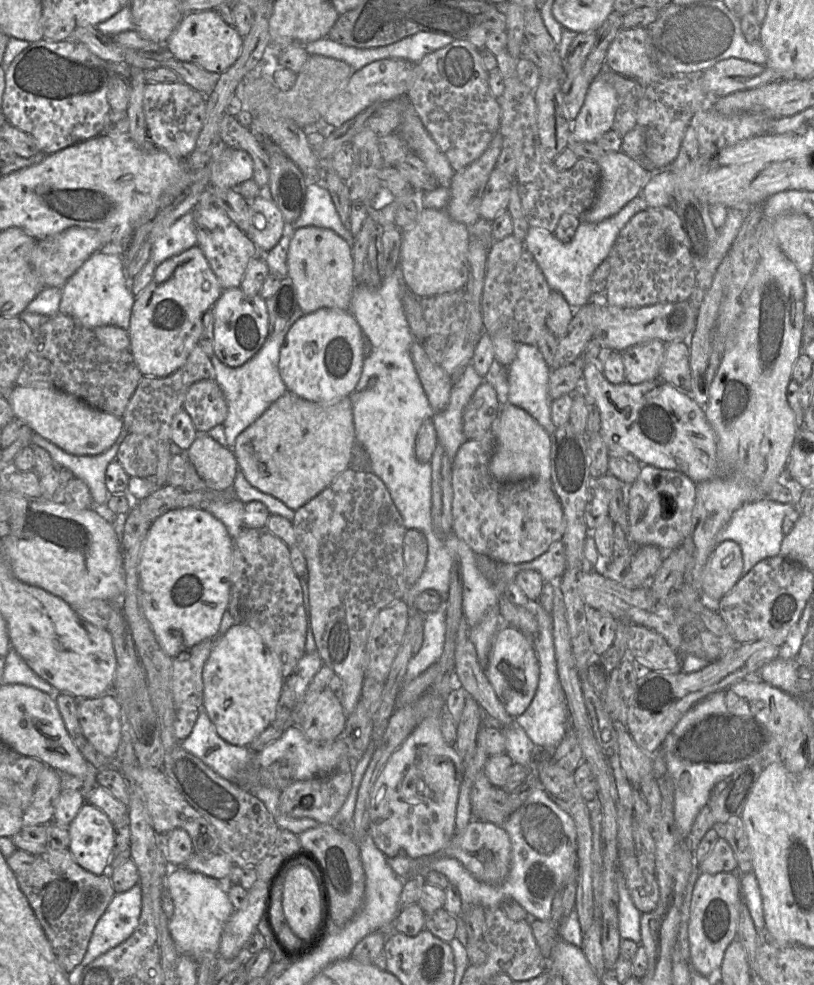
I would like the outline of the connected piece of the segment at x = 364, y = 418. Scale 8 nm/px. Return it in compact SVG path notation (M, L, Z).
M400 263L394 270L393 274L386 278L384 281L377 288L369 288L366 286L356 286L355 279L354 279L354 289L352 292L352 297L349 305L349 312L352 312L352 315L360 324L360 328L363 334L363 339L365 341L365 357L363 361L363 368L360 379L354 388L353 392L349 395L349 399L352 405L353 411L353 422L354 422L354 429L355 429L355 438L356 443L360 444L368 453L370 459L370 470L375 475L377 475L387 487L389 494L392 498L394 505L396 506L397 510L399 511L404 526L406 530L414 529L421 533L433 533L434 527L432 522L432 486L431 486L431 465L430 462L420 462L416 458L414 444L417 432L422 425L422 423L427 419L431 418L435 415L434 411L432 410L427 396L424 392L420 379L417 375L416 369L414 367L411 354L410 354L410 347L412 342L415 340L413 334L409 328L409 324L404 313L403 309L403 293L406 289L406 285L404 282L403 272L400 266Z

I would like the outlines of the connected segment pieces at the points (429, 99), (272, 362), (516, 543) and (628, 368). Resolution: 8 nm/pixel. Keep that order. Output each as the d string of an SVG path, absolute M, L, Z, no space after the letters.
M454 39L415 66L407 96L455 172L479 159L500 130L501 107L489 90L488 77L480 50L468 39Z
M297 307L284 328L274 336L268 336L259 351L239 367L223 364L215 355L210 357L215 372L215 381L222 389L227 403L227 417L223 422L227 447L233 448L237 436L254 423L268 407L283 396L287 387L278 368L280 349L291 326L302 317L303 312Z
M498 416L481 439L467 439L458 449L452 463L453 533L476 553L486 554L500 563L519 564L530 562L548 550L554 541L561 540L565 519L559 499L551 482L528 479L518 482L499 482L491 475L489 464L499 431Z
M658 339L628 347L622 355L625 381L639 384L660 378L666 344Z

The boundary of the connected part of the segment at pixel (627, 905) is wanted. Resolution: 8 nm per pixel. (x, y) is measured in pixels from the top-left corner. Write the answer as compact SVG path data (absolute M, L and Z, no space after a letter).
M618 870L616 873L618 892L618 930L620 938L630 939L641 944L640 921L642 913L635 907L630 897L626 882Z

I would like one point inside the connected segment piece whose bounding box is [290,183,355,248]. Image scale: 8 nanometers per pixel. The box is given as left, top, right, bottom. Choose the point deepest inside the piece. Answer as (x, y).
(319, 210)

